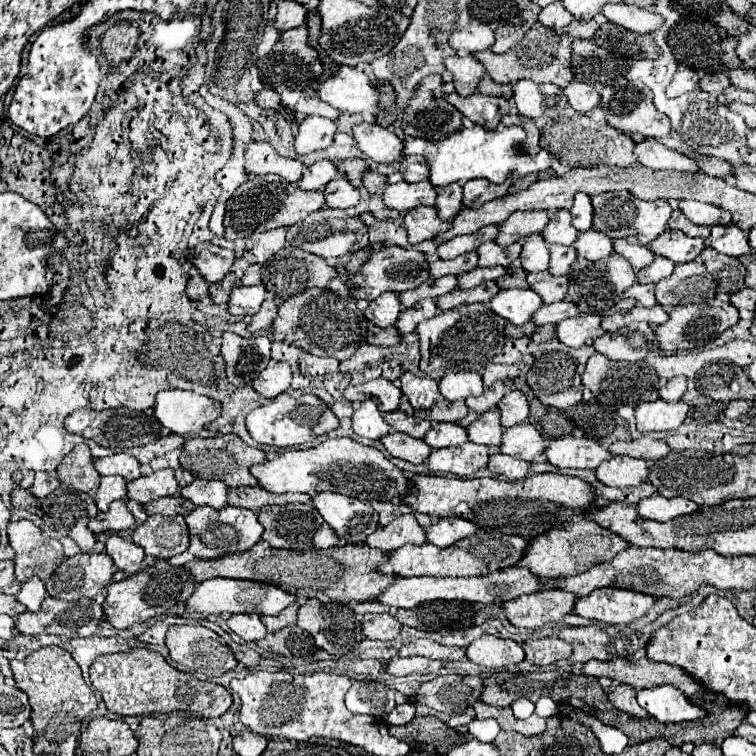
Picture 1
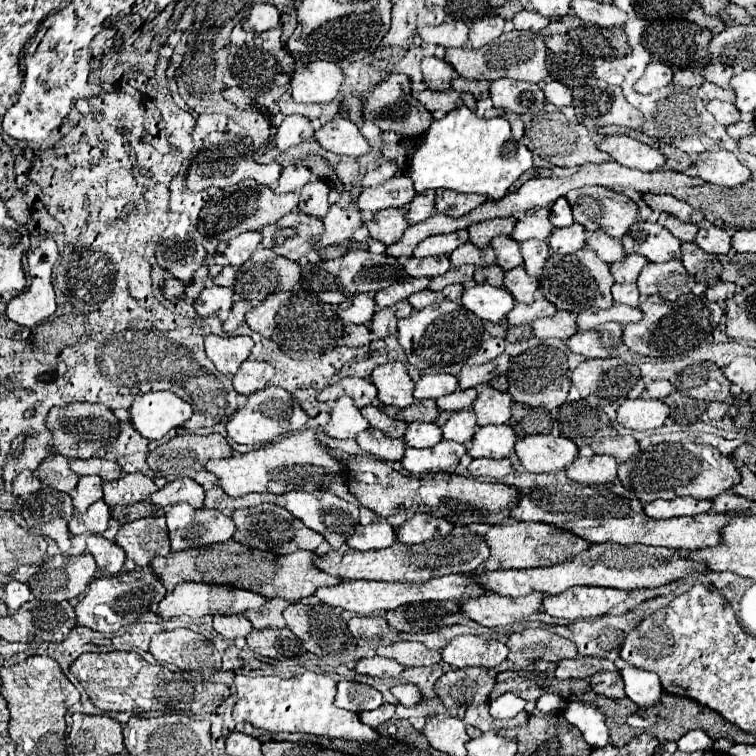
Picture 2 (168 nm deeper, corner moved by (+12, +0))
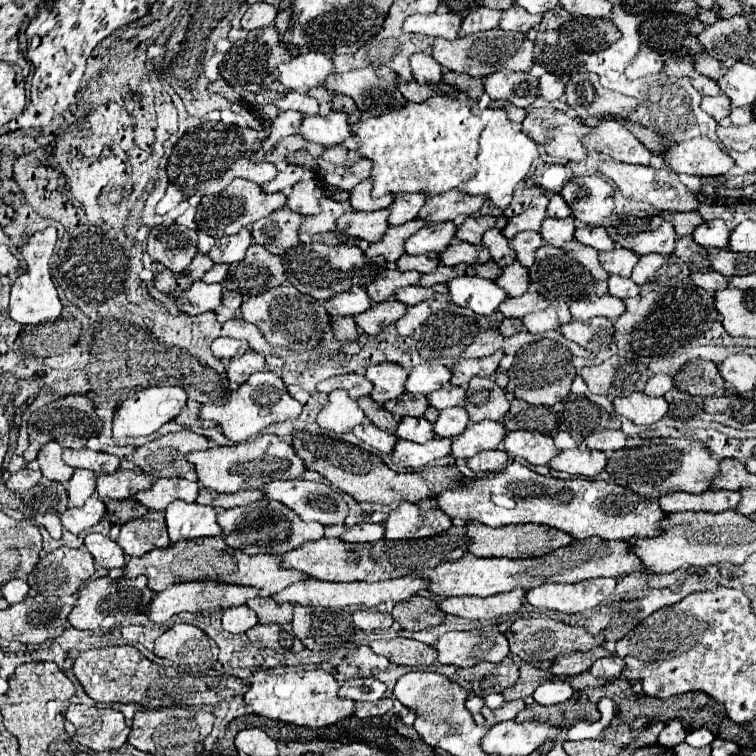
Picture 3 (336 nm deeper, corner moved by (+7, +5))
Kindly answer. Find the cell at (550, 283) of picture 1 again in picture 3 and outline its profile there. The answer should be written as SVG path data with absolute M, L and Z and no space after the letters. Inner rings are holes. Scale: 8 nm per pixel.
M515 261L503 269L497 285L501 285L509 293L509 297L519 297L529 289L529 271Z

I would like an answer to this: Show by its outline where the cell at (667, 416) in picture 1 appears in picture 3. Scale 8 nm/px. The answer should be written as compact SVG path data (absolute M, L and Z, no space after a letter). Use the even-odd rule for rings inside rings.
M631 393L629 397L617 397L613 401L617 415L627 417L637 425L657 423L669 409L665 397L649 397L645 393Z

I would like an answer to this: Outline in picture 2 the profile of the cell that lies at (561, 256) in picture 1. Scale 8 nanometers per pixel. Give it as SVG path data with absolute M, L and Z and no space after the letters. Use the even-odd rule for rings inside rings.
M528 240L520 244L520 252L524 258L524 270L532 276L540 274L540 268L544 266L546 258L548 258L548 242L542 240Z

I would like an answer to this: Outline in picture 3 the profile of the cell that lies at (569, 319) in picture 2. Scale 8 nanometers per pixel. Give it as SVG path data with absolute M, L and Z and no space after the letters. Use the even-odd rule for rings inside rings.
M567 303L549 305L543 311L529 313L529 315L523 317L523 325L527 327L529 333L541 333L541 331L559 329L561 325L565 325L569 321L571 321L571 313L569 313L569 305Z

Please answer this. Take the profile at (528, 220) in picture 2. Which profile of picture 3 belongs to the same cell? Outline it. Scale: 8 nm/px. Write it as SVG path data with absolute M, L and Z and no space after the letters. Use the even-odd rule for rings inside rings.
M547 195L535 197L531 201L531 205L521 215L509 219L507 227L503 229L503 235L507 239L513 239L521 231L539 231L543 219L547 217L547 203L549 203L549 197Z

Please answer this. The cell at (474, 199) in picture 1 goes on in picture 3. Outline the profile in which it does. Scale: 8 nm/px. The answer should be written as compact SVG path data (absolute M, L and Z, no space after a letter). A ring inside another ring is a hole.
M447 191L435 197L429 197L425 207L419 211L419 217L427 223L443 223L453 221L461 215L473 215L485 203L485 197L471 197L463 191Z

